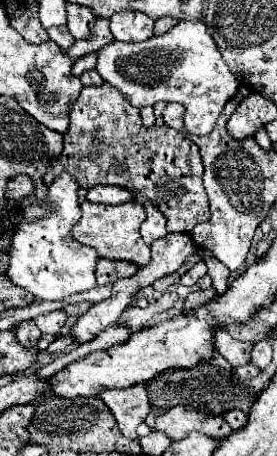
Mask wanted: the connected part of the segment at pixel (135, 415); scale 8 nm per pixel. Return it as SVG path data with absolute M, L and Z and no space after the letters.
M137 384L133 388L125 390L105 390L99 396L111 414L117 418L119 430L125 438L137 440L135 428L147 418L149 414L149 400L147 400L147 390L143 384Z

